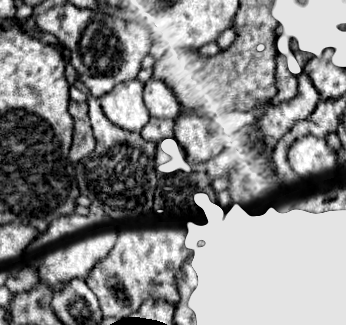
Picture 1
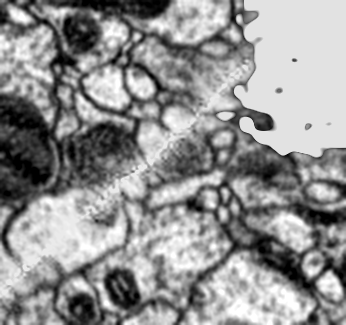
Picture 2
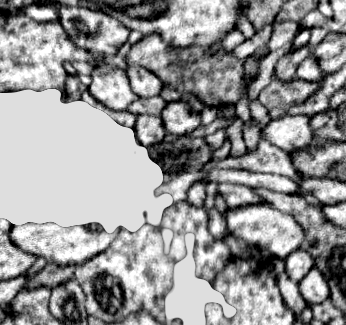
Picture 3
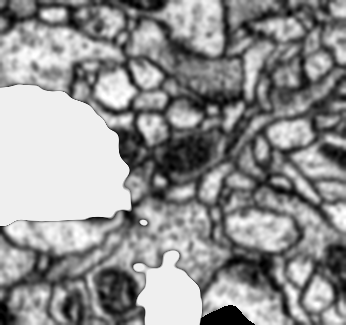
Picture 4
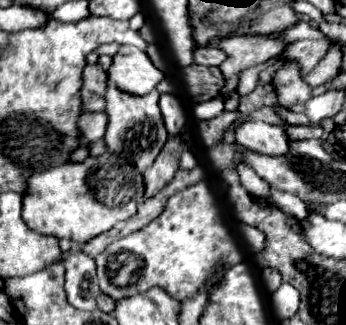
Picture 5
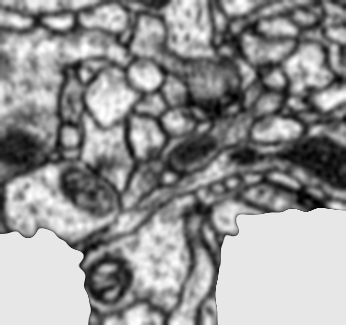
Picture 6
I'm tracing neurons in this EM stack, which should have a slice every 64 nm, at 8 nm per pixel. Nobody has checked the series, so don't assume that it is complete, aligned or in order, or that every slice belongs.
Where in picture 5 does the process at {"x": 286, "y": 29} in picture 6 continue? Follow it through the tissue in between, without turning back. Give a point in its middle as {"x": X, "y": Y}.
{"x": 249, "y": 51}

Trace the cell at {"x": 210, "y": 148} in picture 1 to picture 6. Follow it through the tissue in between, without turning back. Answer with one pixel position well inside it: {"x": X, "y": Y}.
{"x": 181, "y": 122}

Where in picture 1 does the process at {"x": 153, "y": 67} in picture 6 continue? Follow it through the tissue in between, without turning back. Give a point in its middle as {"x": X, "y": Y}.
{"x": 160, "y": 100}

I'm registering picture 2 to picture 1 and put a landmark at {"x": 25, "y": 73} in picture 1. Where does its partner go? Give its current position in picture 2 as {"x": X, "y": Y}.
{"x": 10, "y": 58}

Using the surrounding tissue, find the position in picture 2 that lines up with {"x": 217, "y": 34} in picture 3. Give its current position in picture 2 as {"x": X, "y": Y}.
{"x": 209, "y": 39}

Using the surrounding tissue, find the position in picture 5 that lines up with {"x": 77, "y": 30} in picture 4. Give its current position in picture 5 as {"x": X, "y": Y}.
{"x": 90, "y": 18}

